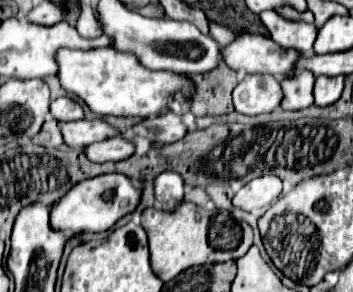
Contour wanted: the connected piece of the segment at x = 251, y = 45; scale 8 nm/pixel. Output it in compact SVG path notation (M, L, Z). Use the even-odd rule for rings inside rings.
M237 32L237 38L221 48L221 58L231 70L245 70L245 72L267 72L267 74L289 74L293 64L299 60L299 52L285 50L277 46L267 36Z

